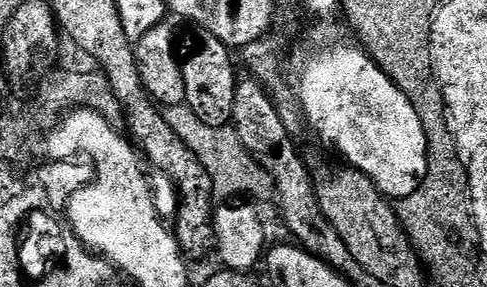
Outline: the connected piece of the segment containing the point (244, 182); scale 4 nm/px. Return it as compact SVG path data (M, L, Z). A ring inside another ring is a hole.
M181 103L166 107L162 114L167 124L180 138L181 142L195 154L205 168L211 182L211 195L216 201L227 202L235 200L245 193L255 194L261 200L269 201L274 197L274 180L254 156L243 146L233 126L209 125L199 119L189 105Z

